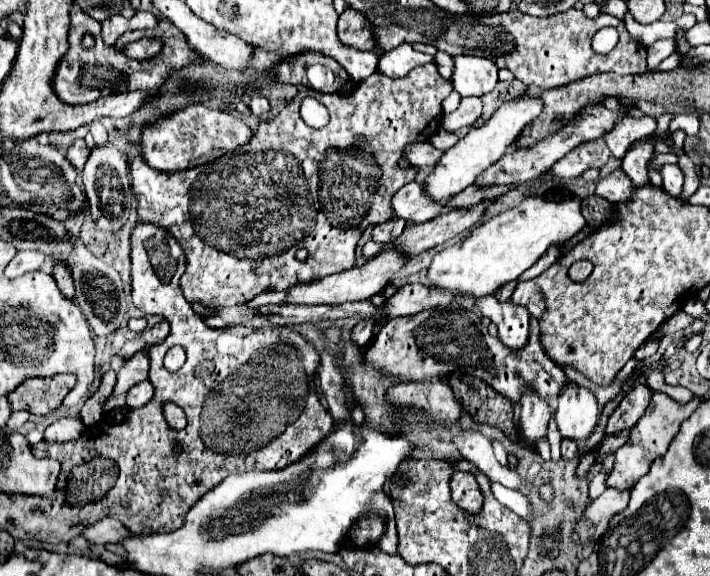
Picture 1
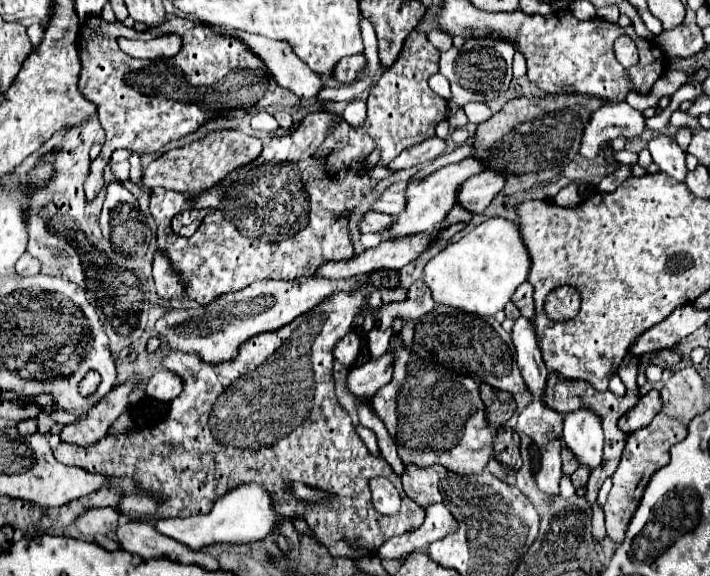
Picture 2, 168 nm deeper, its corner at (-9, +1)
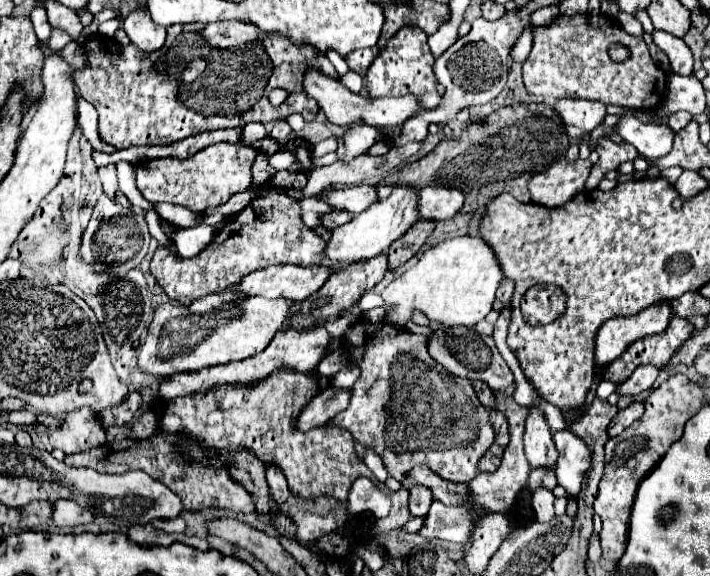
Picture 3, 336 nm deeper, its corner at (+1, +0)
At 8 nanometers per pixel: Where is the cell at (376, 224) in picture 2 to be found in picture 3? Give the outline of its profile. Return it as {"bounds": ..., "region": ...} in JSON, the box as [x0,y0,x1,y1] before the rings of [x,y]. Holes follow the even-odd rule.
{"bounds":[322,210,354,230],"region":[[[332,210],[332,212],[328,212],[328,214],[324,216],[322,224],[324,224],[324,228],[334,230],[334,228],[338,228],[340,224],[346,224],[346,222],[352,220],[352,218],[354,218],[354,214],[346,212],[346,210]]]}

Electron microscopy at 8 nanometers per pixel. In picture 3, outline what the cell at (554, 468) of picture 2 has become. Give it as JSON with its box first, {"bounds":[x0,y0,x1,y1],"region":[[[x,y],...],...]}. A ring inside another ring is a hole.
{"bounds":[532,488,554,522],"region":[[[538,488],[536,492],[532,492],[532,506],[536,512],[536,518],[540,522],[546,522],[554,516],[554,494],[548,488]]]}

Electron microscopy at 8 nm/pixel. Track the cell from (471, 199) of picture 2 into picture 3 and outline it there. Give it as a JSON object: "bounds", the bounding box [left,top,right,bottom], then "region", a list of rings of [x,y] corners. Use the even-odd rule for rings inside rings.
{"bounds":[420,186,464,220],"region":[[[426,186],[420,190],[420,218],[448,220],[464,206],[464,194],[458,188]]]}

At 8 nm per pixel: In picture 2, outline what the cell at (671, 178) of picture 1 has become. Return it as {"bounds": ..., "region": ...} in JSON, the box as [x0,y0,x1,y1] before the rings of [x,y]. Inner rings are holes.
{"bounds":[648,135,688,181],"region":[[[654,135],[648,141],[648,151],[654,159],[654,163],[660,167],[660,171],[668,173],[670,177],[684,181],[688,169],[686,169],[686,153],[680,149],[680,145],[670,135]]]}

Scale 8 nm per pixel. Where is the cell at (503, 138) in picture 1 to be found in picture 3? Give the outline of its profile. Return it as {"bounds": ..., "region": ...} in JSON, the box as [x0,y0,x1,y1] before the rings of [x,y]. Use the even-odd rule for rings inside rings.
{"bounds":[326,188,420,262],"region":[[[396,188],[386,200],[372,204],[372,208],[358,214],[352,222],[332,230],[332,238],[326,244],[326,258],[334,262],[360,262],[388,254],[390,244],[404,236],[404,232],[412,228],[410,224],[416,224],[416,220],[420,220],[420,212],[416,212],[416,194],[416,188]]]}

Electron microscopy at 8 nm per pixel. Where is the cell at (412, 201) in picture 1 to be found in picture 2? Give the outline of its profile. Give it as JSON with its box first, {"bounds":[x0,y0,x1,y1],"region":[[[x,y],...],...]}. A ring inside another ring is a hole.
{"bounds":[372,181,406,215],"region":[[[396,181],[392,183],[374,203],[372,203],[372,211],[376,213],[386,213],[386,215],[398,215],[398,211],[402,211],[404,201],[406,201],[406,183],[404,181]]]}

